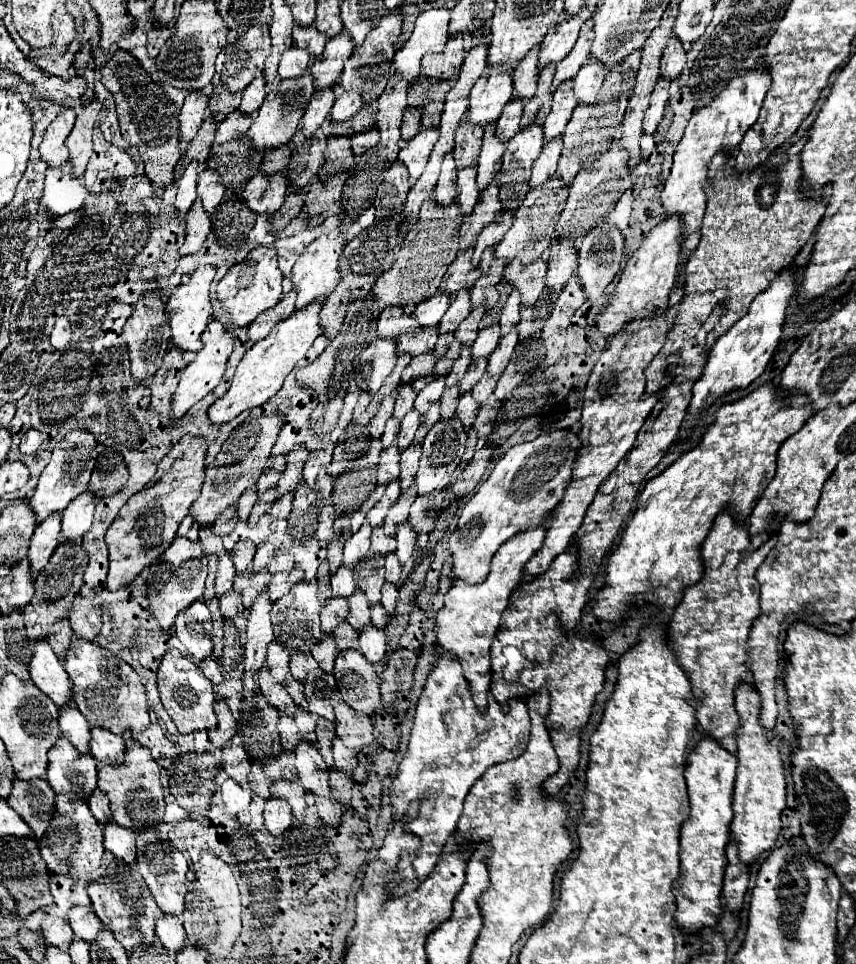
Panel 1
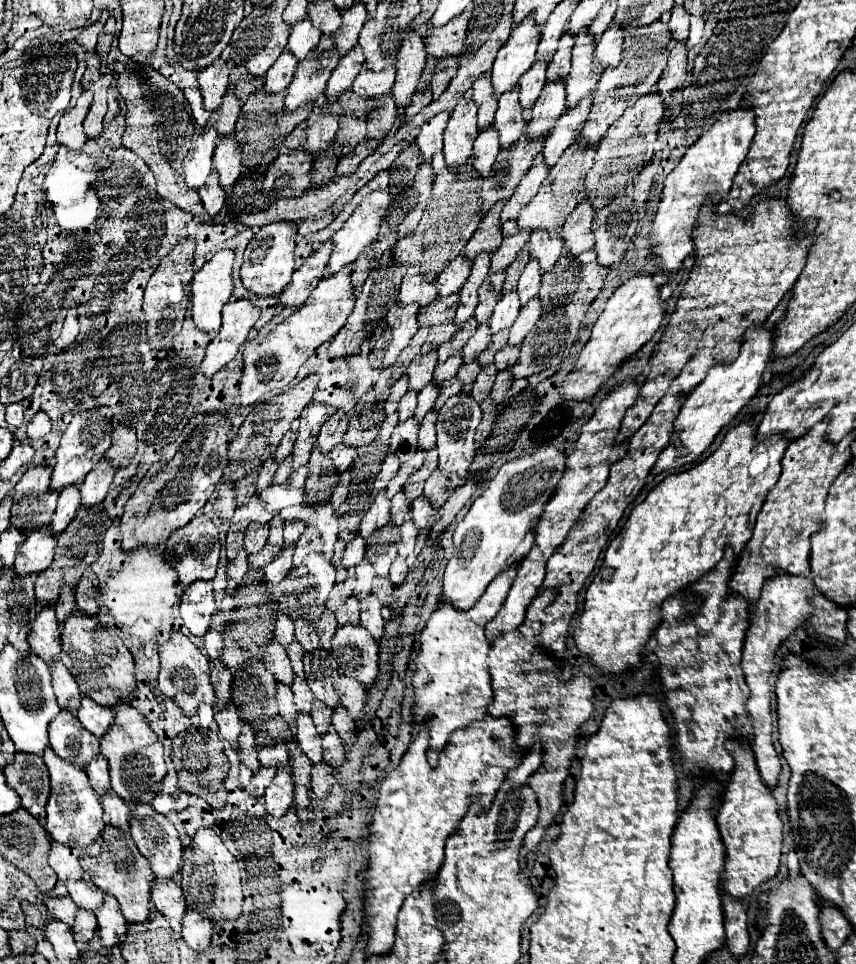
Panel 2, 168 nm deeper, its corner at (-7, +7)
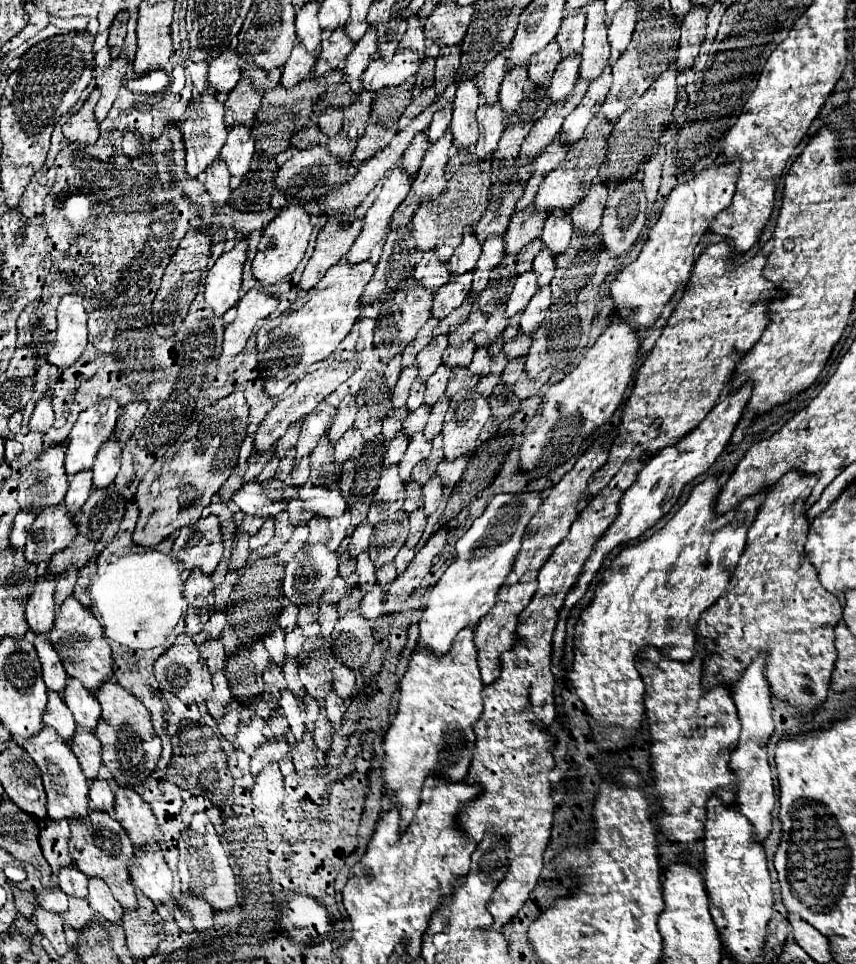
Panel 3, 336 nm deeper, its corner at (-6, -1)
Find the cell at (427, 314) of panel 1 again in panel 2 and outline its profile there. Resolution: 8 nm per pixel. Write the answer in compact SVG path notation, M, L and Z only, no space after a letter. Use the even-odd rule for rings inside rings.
M466 256L454 258L454 260L442 270L442 274L440 274L438 282L436 282L438 292L440 292L440 298L458 292L458 290L462 288L462 284L466 282L468 274L470 274L470 268L472 268L472 262L470 262Z

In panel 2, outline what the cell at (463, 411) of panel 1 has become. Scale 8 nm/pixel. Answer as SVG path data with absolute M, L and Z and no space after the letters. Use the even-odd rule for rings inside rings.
M488 364L488 366L484 366L480 370L480 374L478 374L478 378L476 378L474 386L472 386L472 398L476 402L482 402L482 400L488 398L490 390L492 390L492 384L496 380L496 374L498 374L498 370L496 370L494 364Z

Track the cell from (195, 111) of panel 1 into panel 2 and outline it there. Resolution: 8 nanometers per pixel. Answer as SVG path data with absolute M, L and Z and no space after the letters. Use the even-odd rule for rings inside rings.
M216 60L216 64L210 64L208 68L204 68L200 72L198 82L200 82L206 110L214 112L218 108L218 104L222 102L224 92L228 88L228 78L230 78L230 70L228 70L226 60Z

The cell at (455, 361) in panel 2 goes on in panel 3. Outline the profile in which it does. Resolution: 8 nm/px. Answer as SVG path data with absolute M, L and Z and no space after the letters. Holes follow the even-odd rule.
M465 342L465 344L459 346L459 348L451 348L451 346L449 346L449 348L443 352L443 364L445 364L447 368L469 366L473 352L475 352L475 344L471 344L471 342Z

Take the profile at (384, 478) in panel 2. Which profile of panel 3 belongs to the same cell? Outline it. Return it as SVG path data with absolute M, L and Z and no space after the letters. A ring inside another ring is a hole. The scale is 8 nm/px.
M403 428L395 434L395 438L389 442L389 446L387 446L387 452L385 452L385 456L383 456L383 472L387 472L391 466L397 466L399 464L399 460L401 460L401 456L405 454L405 450L407 450L407 438L403 436Z

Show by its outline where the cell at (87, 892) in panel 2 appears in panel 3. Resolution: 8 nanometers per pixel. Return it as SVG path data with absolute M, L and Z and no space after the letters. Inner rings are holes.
M63 868L59 872L59 888L73 898L87 898L89 890L87 890L89 878L83 876L83 872L79 872L77 868Z

